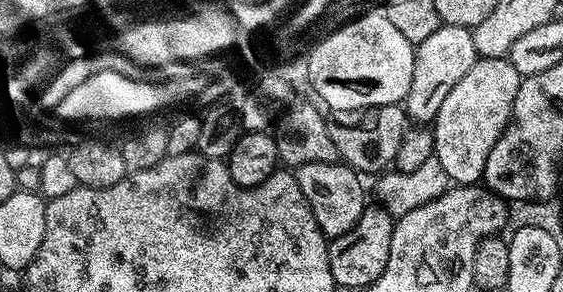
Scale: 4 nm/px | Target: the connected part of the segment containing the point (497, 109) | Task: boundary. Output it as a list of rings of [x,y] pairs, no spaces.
[[[476,58],[473,69],[449,89],[449,97],[435,114],[433,132],[435,149],[433,158],[441,161],[448,180],[455,185],[475,185],[482,180],[489,149],[497,145],[508,123],[511,122],[513,101],[517,97],[521,77],[510,58]]]

